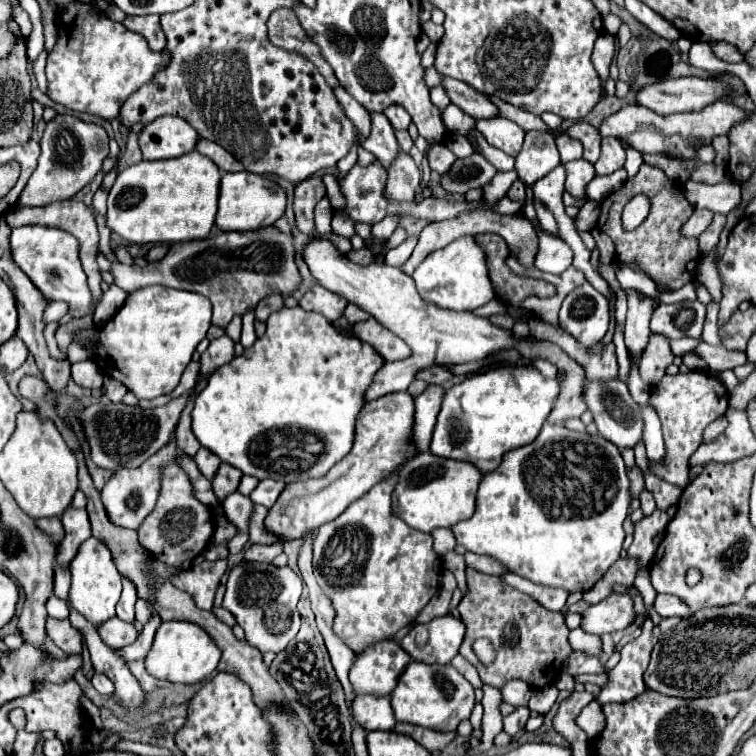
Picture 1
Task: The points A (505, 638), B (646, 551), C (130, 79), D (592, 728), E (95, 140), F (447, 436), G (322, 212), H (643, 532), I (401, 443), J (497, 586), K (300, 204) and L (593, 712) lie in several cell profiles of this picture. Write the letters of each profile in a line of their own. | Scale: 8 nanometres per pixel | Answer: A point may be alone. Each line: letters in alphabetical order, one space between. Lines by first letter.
A J
B H
C
D L
E
F
G
I
K

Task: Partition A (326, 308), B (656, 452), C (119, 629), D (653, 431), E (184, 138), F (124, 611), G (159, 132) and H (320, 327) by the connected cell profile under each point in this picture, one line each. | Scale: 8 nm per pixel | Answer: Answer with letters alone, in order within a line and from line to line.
A
B D
C
E G
F
H

